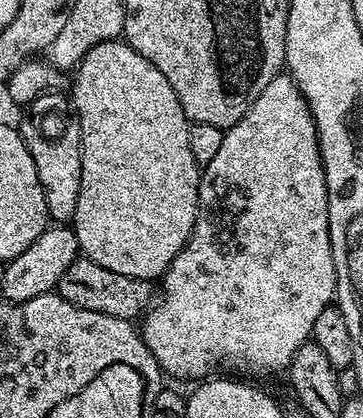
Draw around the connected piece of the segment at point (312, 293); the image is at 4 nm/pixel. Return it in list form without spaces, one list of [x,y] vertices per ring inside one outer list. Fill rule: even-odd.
[[[279,73],[264,85],[260,97],[252,101],[248,113],[236,121],[236,125],[225,128],[226,136],[216,152],[216,157],[201,168],[198,180],[198,220],[190,234],[184,249],[170,267],[160,276],[160,294],[153,300],[152,306],[141,316],[140,330],[144,345],[156,357],[163,372],[174,379],[194,379],[202,381],[213,376],[217,367],[235,367],[238,371],[282,371],[289,368],[292,357],[313,336],[316,317],[324,313],[326,307],[335,302],[338,289],[336,265],[330,240],[330,218],[328,217],[328,185],[322,164],[322,154],[318,148],[318,130],[314,118],[310,116],[310,107],[300,89],[289,74]]]

